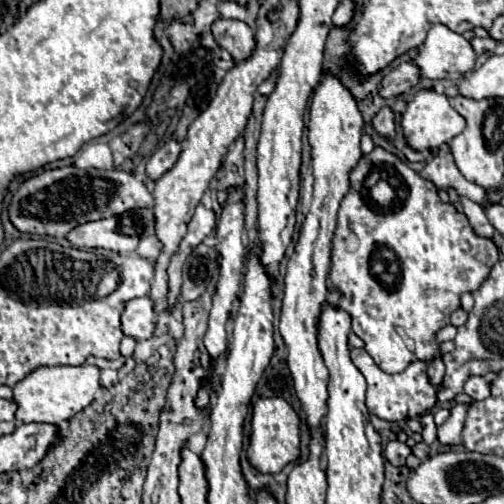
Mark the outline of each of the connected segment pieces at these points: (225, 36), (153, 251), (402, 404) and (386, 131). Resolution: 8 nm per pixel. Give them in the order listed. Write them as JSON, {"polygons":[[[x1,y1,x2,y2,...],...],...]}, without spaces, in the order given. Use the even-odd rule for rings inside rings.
{"polygons":[[[221,18,211,26,211,30,219,46,225,48,235,58,235,62,243,62,245,58,249,58,249,54,253,54,255,32,245,22]],[[157,236,141,238,135,252,147,260,157,260,157,254,161,254,161,242,157,242]],[[351,348,351,360,367,380,367,408,371,414,395,422,395,420,421,416,435,406,437,402,435,386,431,386,427,380,425,362,411,362,401,374,387,374,373,362,373,358,363,348]],[[381,108,373,118,371,126,381,138,395,138,395,116,389,108]]]}

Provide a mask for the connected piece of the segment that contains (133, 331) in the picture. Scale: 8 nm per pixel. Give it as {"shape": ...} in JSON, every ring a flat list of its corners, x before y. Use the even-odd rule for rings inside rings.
{"shape":[[149,296,135,298,125,304,125,310,121,314,121,326,123,326,123,334,135,340,145,340,153,336,155,314,153,314,153,302,149,302]]}

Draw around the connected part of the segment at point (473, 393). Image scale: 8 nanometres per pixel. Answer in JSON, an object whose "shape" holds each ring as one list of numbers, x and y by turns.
{"shape":[[471,376,465,382,465,394,471,396,473,402,485,400,489,396,489,384,483,380,483,376]]}

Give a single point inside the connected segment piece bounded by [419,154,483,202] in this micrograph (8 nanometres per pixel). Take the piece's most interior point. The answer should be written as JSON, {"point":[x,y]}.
{"point":[442,171]}

